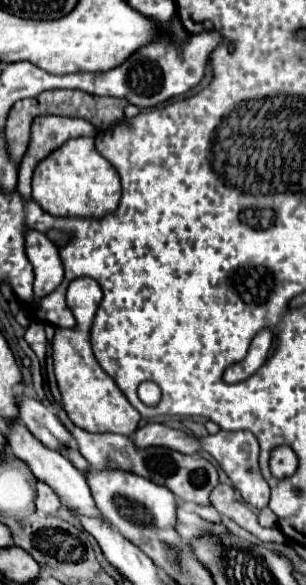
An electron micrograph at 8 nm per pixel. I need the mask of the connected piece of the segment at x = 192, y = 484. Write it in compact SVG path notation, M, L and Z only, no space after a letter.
M60 411L58 415L61 423L69 429L69 433L75 437L77 447L81 451L81 455L89 461L89 465L103 469L105 465L115 465L119 469L137 473L145 479L151 479L153 483L159 483L167 489L171 489L179 499L183 501L193 501L197 505L211 505L209 503L209 493L211 489L219 483L217 477L217 469L203 459L201 455L183 455L177 453L173 449L137 449L137 445L133 445L131 439L123 439L123 435L113 435L113 433L87 433L79 427L75 427L65 411Z

